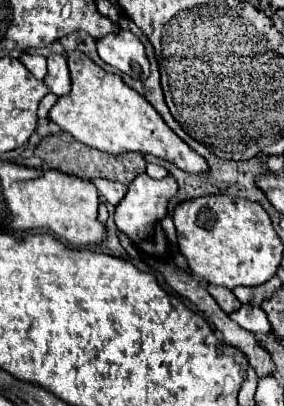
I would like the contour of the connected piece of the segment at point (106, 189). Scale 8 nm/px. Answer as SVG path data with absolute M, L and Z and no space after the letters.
M96 179L92 183L98 187L98 191L104 195L104 199L114 207L124 199L124 195L128 191L126 185L120 185L120 183L114 183L114 181L106 181L106 179Z

